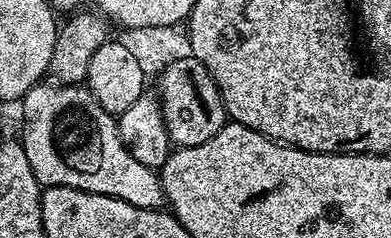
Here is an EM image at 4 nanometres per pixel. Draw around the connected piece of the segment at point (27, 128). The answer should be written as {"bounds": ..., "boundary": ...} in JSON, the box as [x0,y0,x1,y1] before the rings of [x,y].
{"bounds":[21,83,164,209],"boundary":[[[40,83],[34,85],[21,98],[22,105],[23,150],[25,155],[29,155],[29,167],[33,167],[33,175],[38,179],[40,186],[60,185],[97,195],[109,195],[113,199],[133,203],[133,207],[142,209],[158,209],[164,204],[163,188],[159,182],[158,172],[145,167],[145,163],[137,163],[137,159],[133,159],[133,155],[124,147],[123,141],[119,138],[116,118],[106,113],[82,84]]]}

